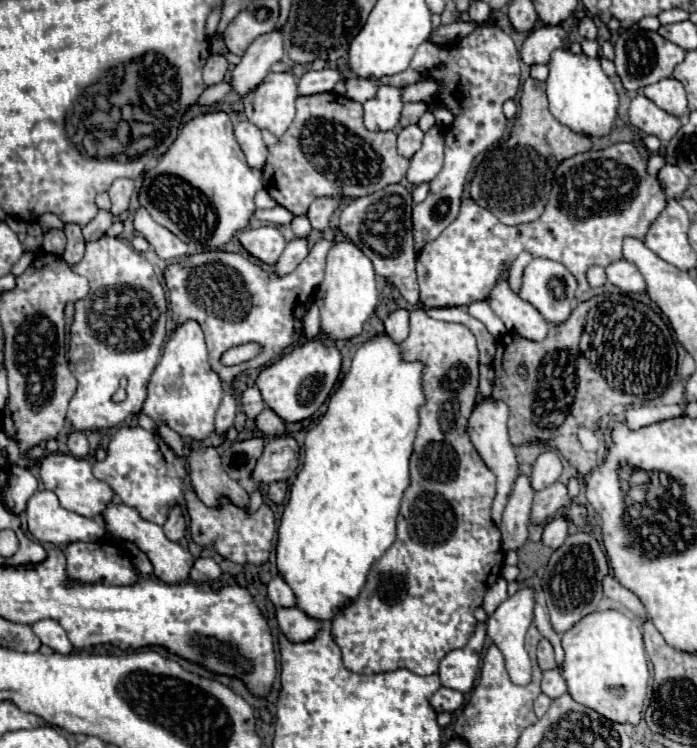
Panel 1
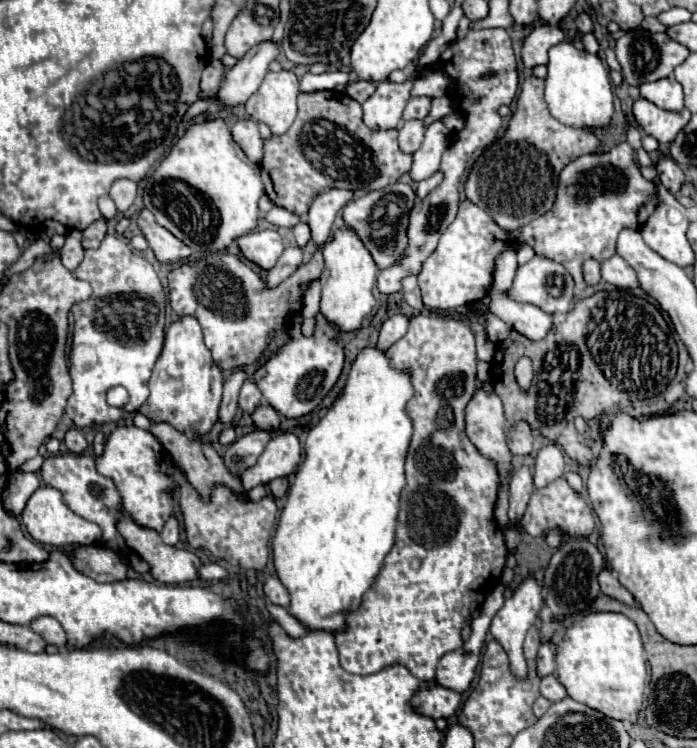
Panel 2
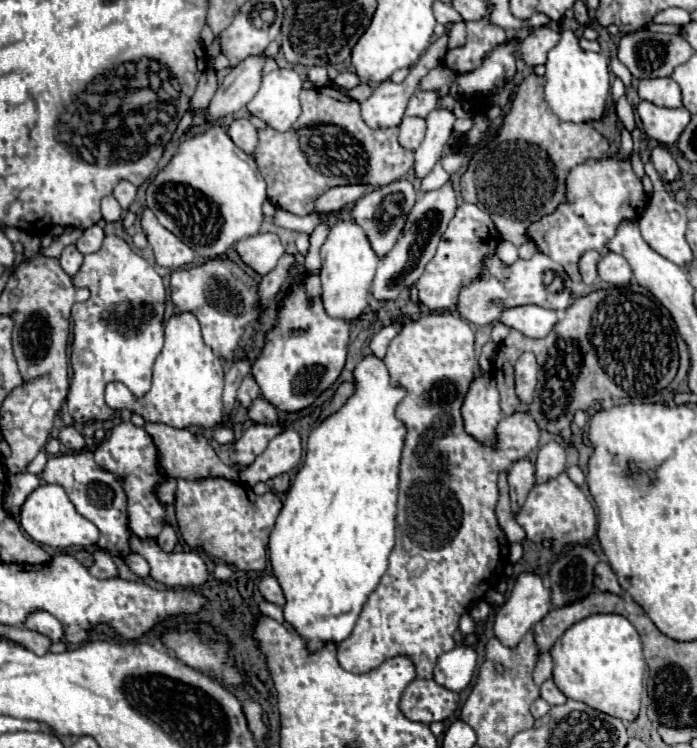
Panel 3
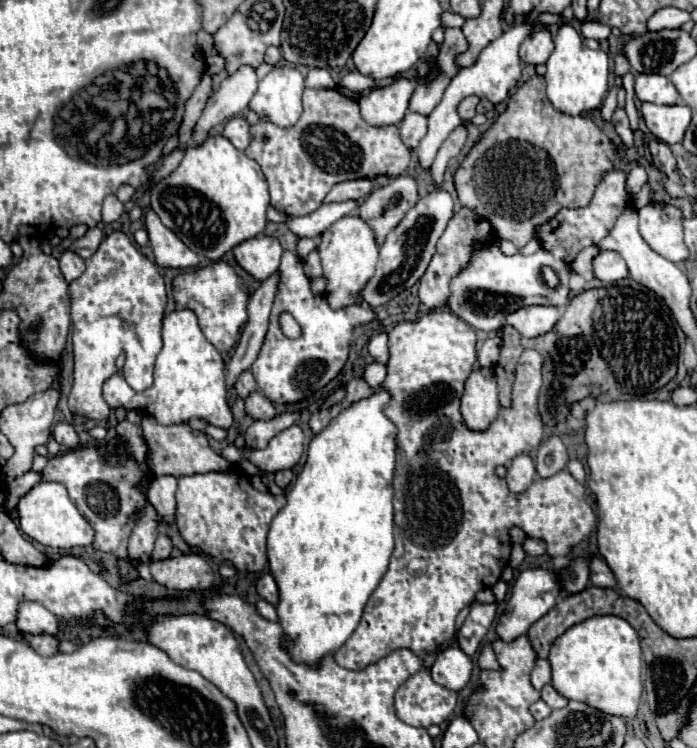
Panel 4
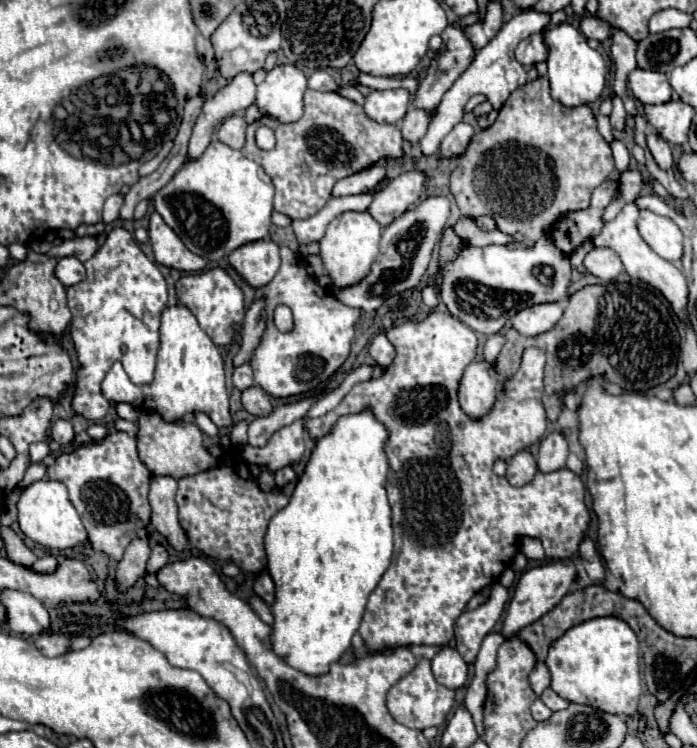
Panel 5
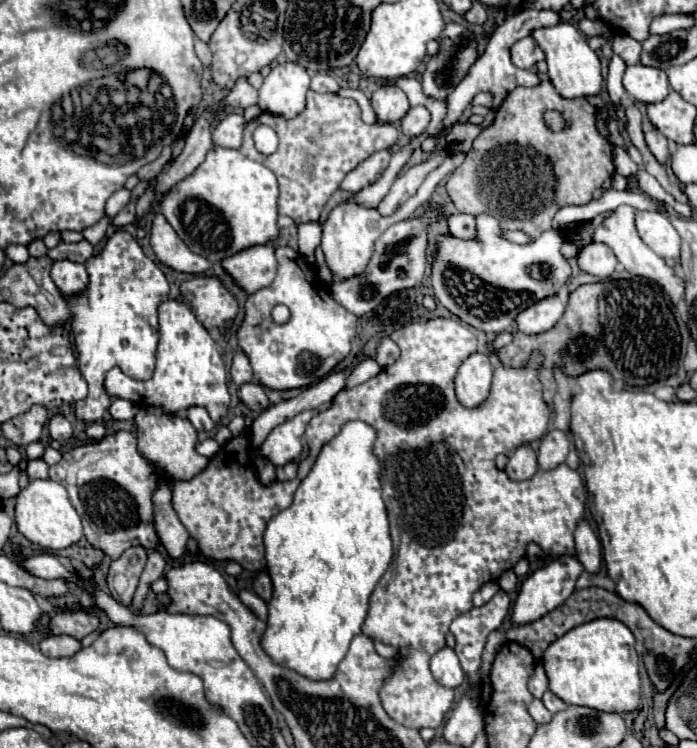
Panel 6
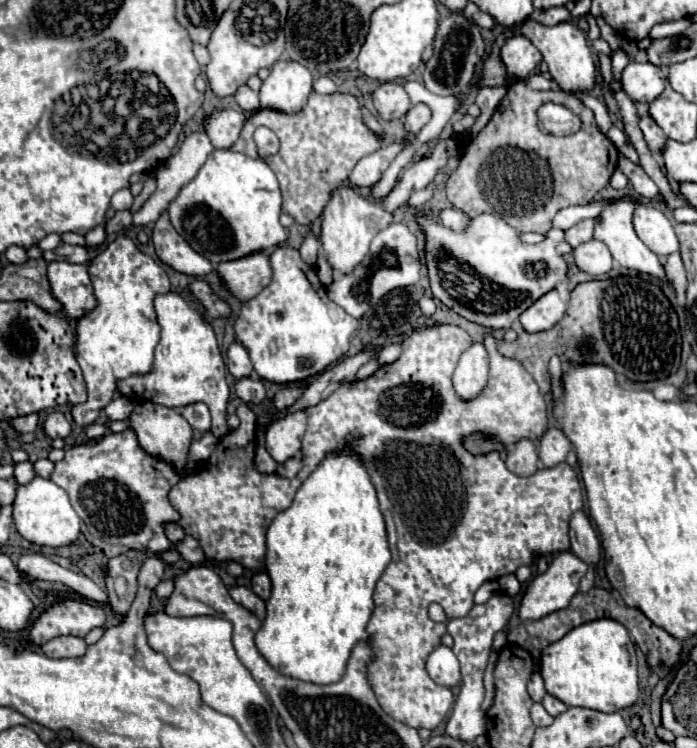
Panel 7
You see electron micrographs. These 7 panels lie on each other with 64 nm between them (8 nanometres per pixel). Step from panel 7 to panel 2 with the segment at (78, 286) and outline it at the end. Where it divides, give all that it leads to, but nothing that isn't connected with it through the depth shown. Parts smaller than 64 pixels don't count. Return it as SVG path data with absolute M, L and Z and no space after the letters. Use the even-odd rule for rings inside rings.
M72 230L70 236L66 238L64 248L60 250L60 260L64 264L64 268L68 268L70 272L74 272L80 266L80 260L84 258L84 250L80 248L80 230Z

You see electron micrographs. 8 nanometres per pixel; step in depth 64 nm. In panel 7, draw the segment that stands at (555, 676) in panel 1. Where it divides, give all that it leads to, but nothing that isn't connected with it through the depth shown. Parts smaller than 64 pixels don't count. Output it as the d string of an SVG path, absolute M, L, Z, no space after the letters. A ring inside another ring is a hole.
M550 694L544 696L542 706L546 708L546 712L548 712L550 716L558 716L558 714L562 714L562 712L568 708L564 702L560 702L558 698L554 698L554 696L550 696Z

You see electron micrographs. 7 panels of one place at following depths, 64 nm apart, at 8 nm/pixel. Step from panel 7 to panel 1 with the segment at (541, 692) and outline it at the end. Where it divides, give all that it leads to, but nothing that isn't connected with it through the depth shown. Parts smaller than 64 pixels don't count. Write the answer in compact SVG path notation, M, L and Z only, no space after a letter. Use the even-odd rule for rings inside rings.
M542 638L540 644L538 644L538 666L540 666L542 672L558 668L558 666L556 666L556 660L554 660L554 650L552 650L550 642L544 640L544 638Z

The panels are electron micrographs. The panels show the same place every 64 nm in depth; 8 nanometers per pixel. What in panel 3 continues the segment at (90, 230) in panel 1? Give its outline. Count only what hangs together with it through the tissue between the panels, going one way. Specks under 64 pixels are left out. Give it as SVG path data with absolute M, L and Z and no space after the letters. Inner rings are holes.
M90 226L90 228L84 230L82 238L76 242L76 248L78 248L82 254L92 254L92 252L96 252L96 250L100 248L102 240L104 240L102 228L100 228L100 226Z

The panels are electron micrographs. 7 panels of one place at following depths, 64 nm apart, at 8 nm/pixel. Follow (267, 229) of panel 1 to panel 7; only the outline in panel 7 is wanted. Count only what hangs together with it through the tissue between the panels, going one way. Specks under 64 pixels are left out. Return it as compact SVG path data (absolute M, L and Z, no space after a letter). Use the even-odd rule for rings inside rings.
M258 252L256 256L246 256L244 260L218 264L218 276L232 296L240 302L248 302L270 284L272 270L268 264L268 254Z

